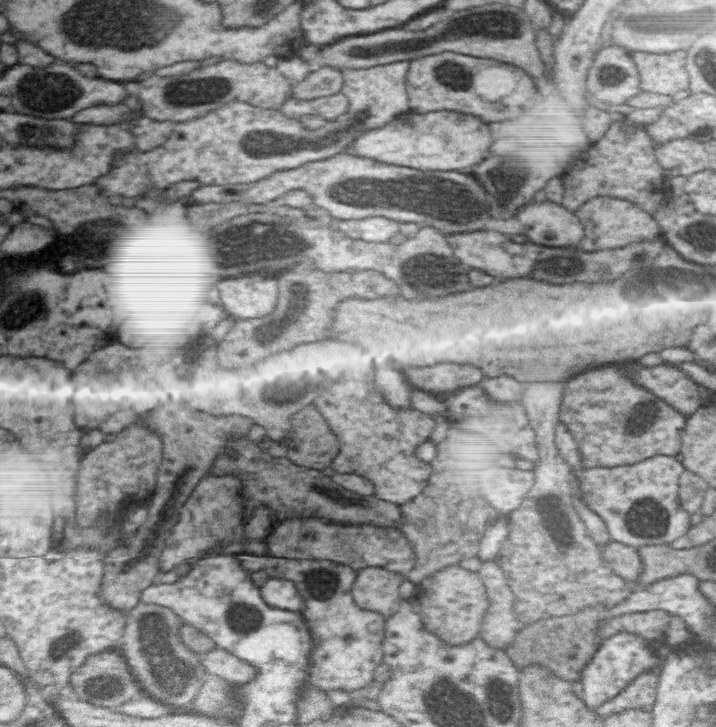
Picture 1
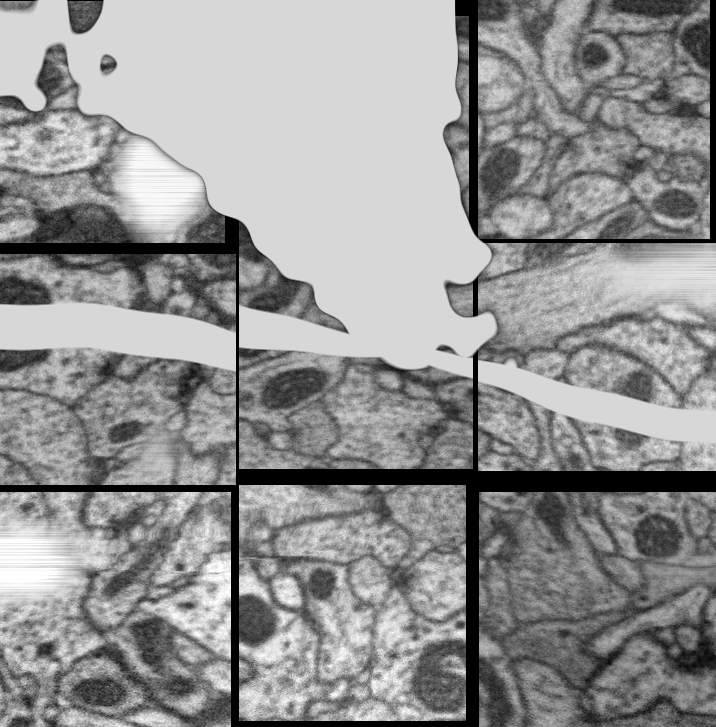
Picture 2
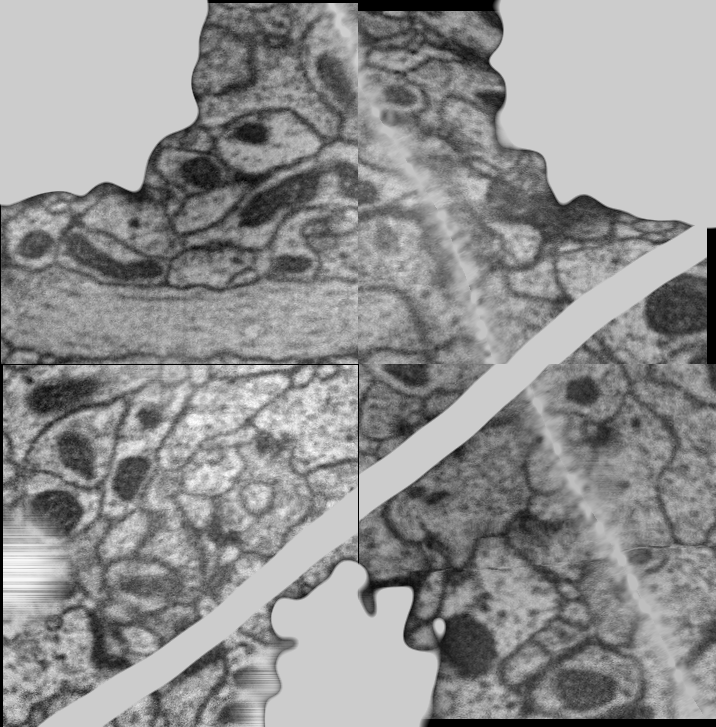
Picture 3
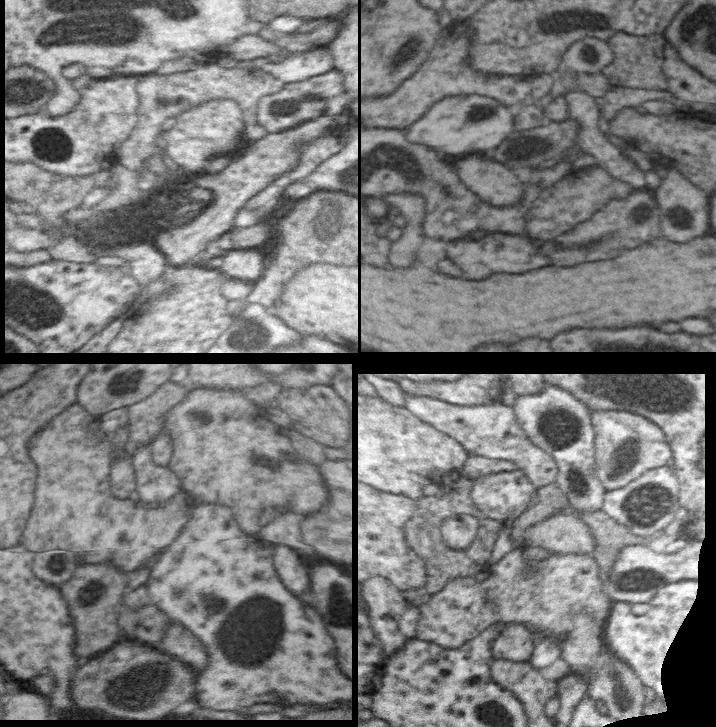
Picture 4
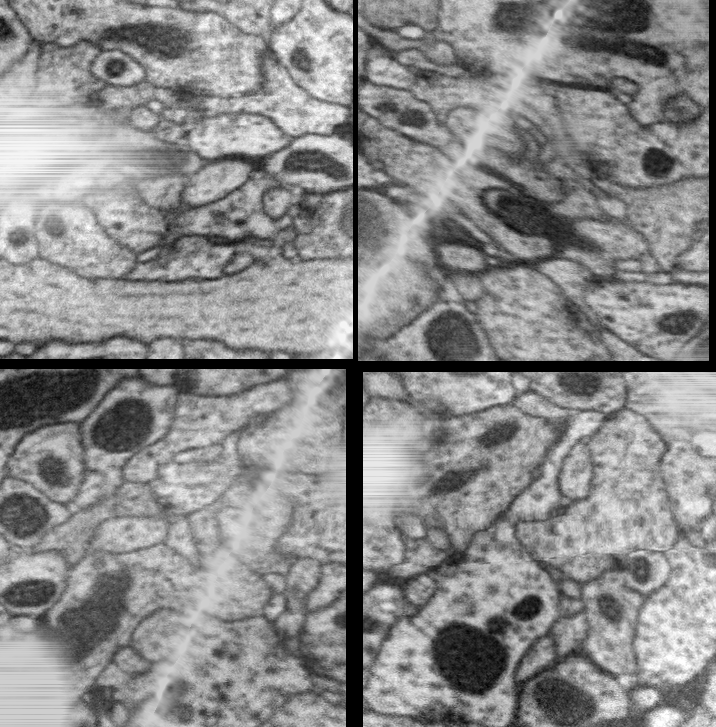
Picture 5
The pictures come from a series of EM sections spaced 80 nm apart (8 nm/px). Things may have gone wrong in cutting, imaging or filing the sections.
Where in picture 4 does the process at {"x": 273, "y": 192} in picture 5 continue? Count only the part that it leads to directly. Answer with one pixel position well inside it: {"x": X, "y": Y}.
{"x": 402, "y": 252}

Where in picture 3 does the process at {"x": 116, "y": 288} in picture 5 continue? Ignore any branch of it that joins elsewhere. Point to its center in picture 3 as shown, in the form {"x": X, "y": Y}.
{"x": 64, "y": 313}

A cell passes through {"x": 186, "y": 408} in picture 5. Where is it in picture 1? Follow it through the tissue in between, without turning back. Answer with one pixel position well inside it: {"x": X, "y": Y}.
{"x": 505, "y": 426}

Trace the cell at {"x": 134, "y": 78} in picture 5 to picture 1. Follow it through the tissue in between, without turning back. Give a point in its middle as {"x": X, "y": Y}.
{"x": 612, "y": 77}

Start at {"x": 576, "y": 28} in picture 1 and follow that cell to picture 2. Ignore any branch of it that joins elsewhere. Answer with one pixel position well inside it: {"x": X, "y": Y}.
{"x": 573, "y": 6}

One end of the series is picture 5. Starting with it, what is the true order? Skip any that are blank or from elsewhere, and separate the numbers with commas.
5, 4, 3, 2, 1

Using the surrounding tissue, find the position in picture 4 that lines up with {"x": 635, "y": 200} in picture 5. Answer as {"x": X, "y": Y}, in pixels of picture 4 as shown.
{"x": 81, "y": 180}

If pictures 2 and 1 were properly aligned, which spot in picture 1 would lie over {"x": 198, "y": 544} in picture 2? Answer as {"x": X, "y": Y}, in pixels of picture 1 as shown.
{"x": 195, "y": 529}

